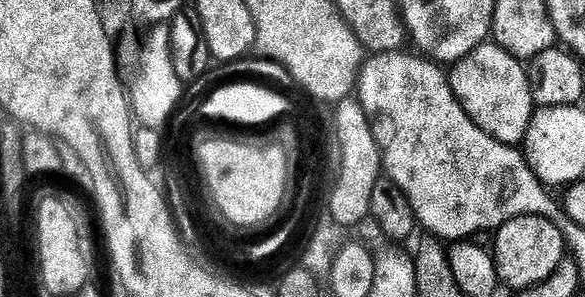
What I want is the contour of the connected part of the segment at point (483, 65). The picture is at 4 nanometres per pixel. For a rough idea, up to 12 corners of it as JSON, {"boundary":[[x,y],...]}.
{"boundary":[[486,41],[453,63],[479,129],[524,144],[535,104],[522,60]]}

